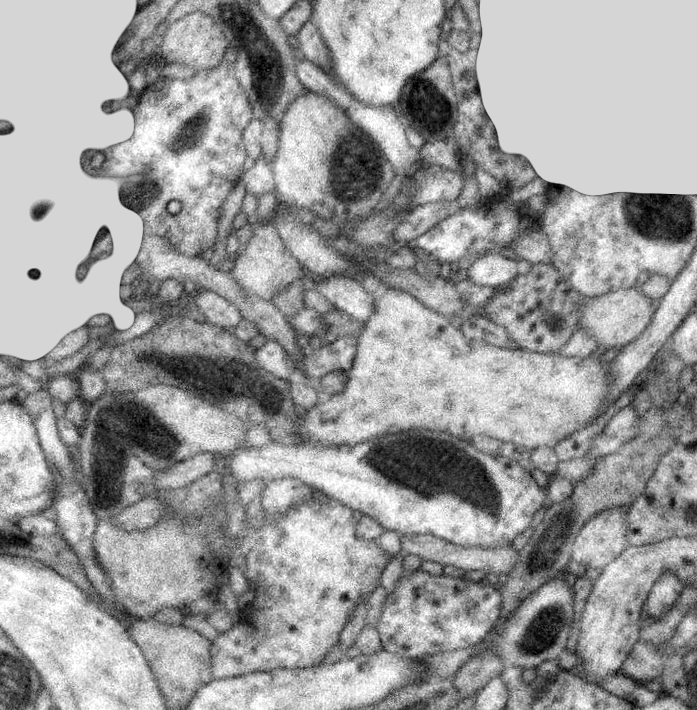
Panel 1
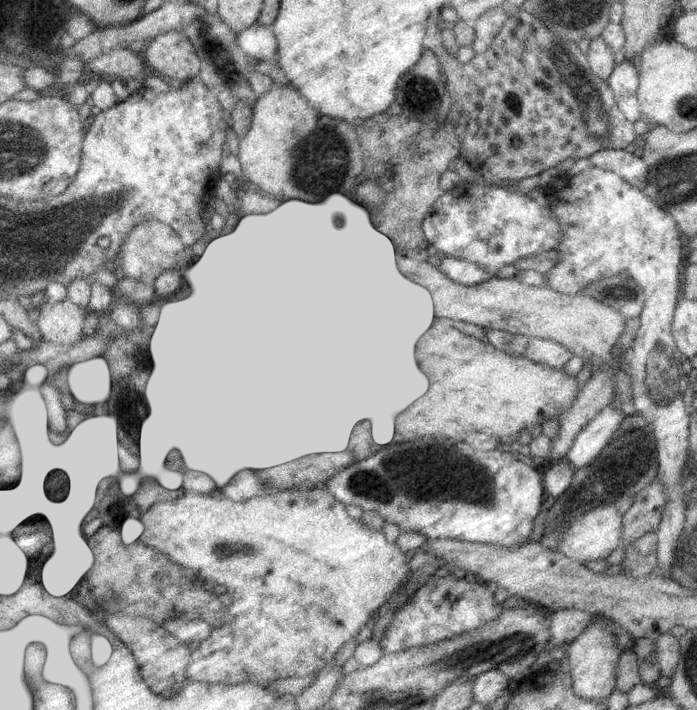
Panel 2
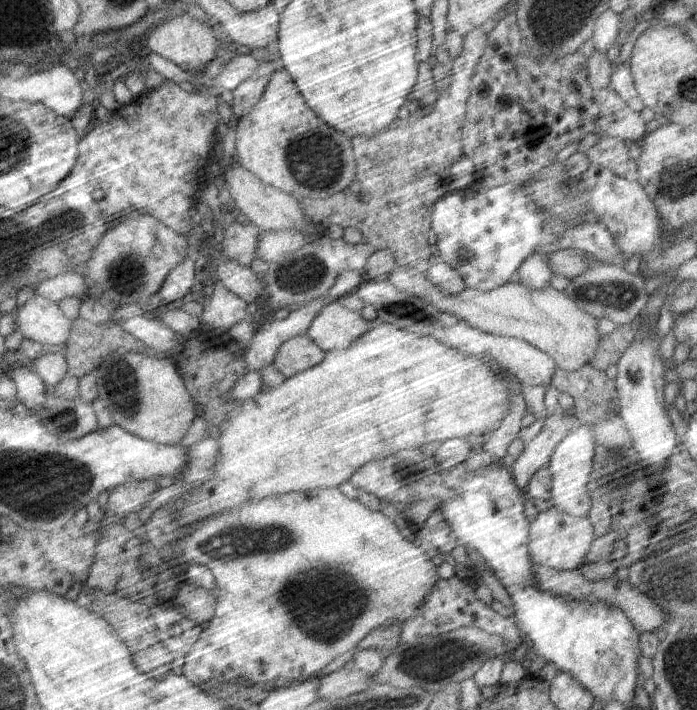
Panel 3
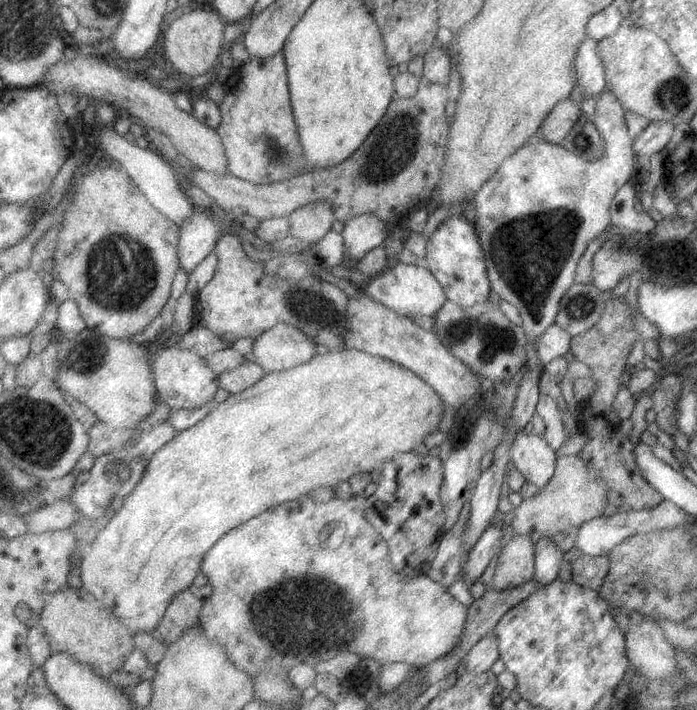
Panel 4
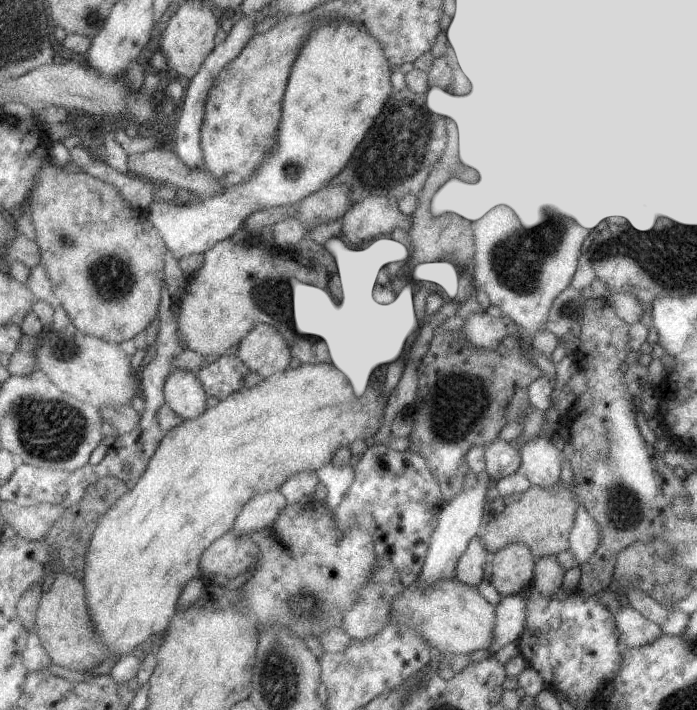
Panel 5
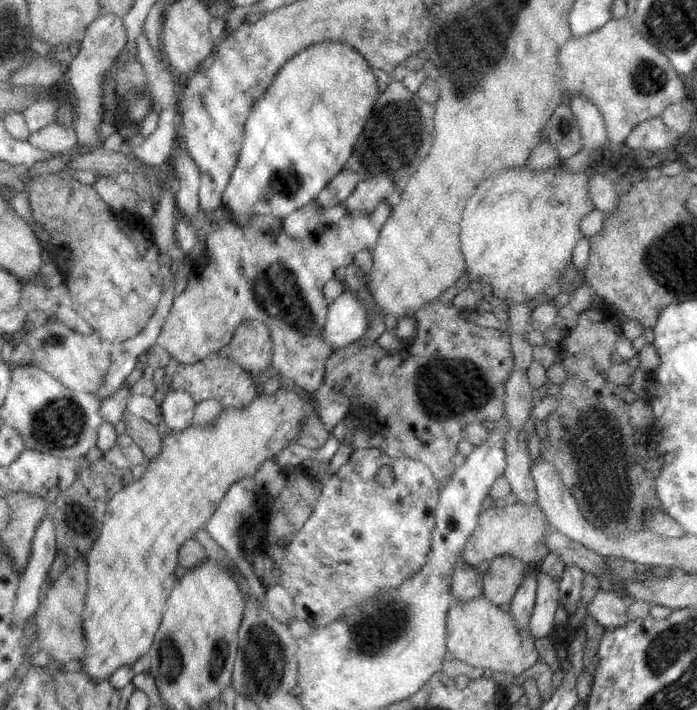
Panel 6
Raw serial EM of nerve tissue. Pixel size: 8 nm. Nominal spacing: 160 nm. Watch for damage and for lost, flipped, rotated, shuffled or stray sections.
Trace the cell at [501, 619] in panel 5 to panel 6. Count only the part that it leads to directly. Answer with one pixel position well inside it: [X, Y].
[522, 606]

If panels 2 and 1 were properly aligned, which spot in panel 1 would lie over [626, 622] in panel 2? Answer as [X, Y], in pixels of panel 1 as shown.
[622, 627]

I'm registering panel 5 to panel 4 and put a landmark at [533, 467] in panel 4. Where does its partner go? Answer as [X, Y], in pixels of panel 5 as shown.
[537, 459]

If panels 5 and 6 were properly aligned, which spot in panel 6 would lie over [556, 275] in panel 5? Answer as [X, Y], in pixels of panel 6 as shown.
[554, 272]

